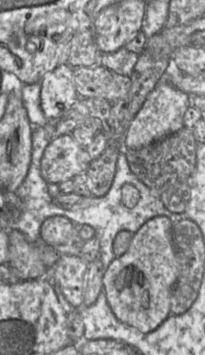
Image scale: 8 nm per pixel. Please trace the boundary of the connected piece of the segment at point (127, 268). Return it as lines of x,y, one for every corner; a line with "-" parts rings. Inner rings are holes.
155,217
133,234
127,251
106,268
103,290
115,316
138,330
149,333
171,316
171,293
179,276
179,261
172,244
173,222

